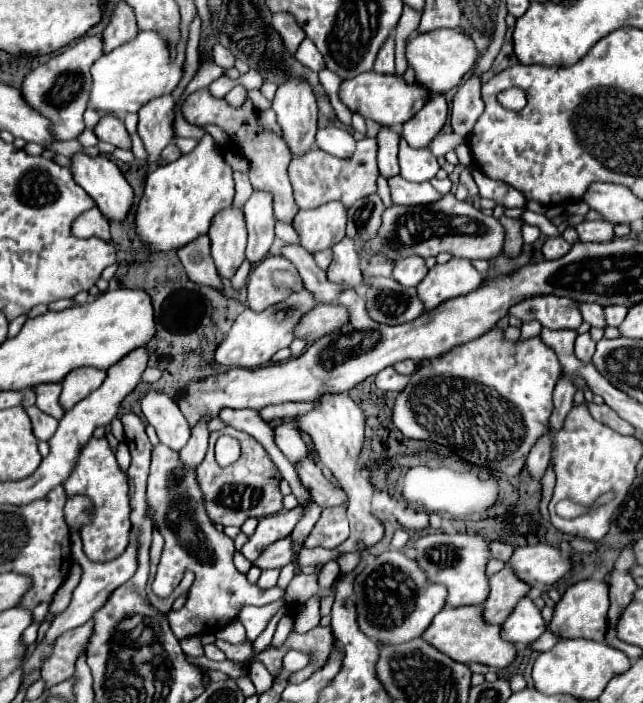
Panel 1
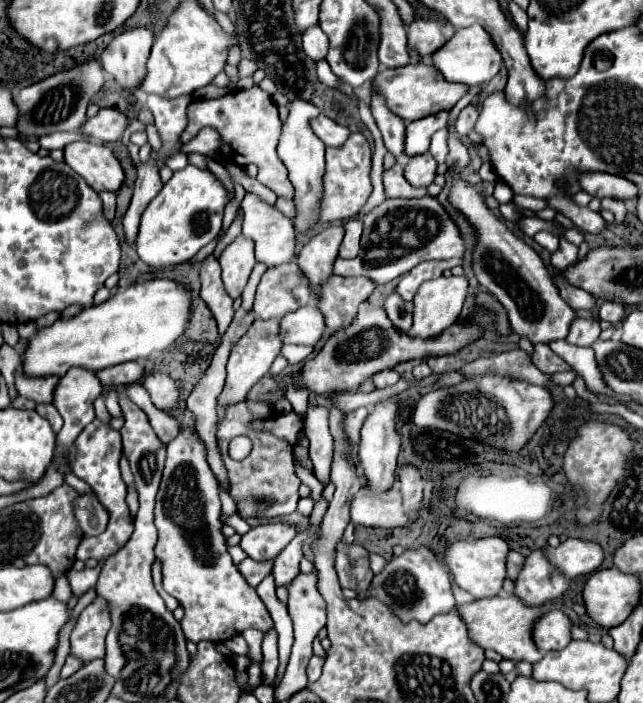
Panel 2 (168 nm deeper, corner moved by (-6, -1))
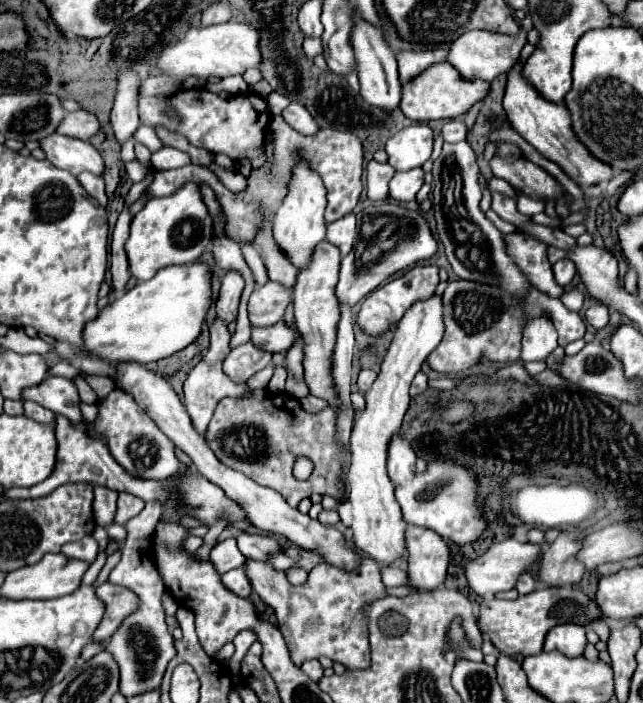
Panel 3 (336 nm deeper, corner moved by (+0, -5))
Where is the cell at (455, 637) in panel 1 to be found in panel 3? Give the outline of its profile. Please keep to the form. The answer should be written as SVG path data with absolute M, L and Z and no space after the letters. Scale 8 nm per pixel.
M545 587L529 595L523 595L515 601L501 601L497 597L485 597L479 609L479 627L493 641L497 651L511 655L511 657L515 657L517 653L527 657L527 655L537 655L543 651L545 635L555 625L575 623L575 625L589 627L589 623L595 617L603 617L603 613L597 607L597 603L591 597L587 597L581 589Z

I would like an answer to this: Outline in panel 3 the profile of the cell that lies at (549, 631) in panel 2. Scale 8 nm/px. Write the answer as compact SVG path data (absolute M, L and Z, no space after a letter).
M573 623L555 627L549 631L545 639L545 651L561 651L567 657L581 657L587 645L585 629L577 627Z

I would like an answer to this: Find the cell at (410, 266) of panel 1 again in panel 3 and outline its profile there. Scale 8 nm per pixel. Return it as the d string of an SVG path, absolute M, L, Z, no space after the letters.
M415 265L411 267L407 273L403 273L401 277L389 281L387 285L379 287L377 291L369 293L367 299L361 305L361 311L357 313L357 327L367 333L369 337L381 337L383 333L387 333L391 329L391 325L399 323L403 313L417 301L429 299L435 293L435 287L439 285L439 269L435 265Z

